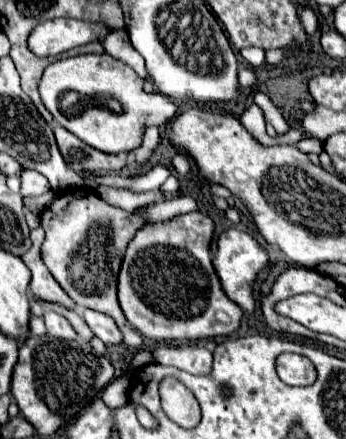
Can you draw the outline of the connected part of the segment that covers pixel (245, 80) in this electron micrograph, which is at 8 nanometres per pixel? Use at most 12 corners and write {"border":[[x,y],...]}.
{"border":[[240,66],[238,82],[250,88],[258,82],[250,68]]}

